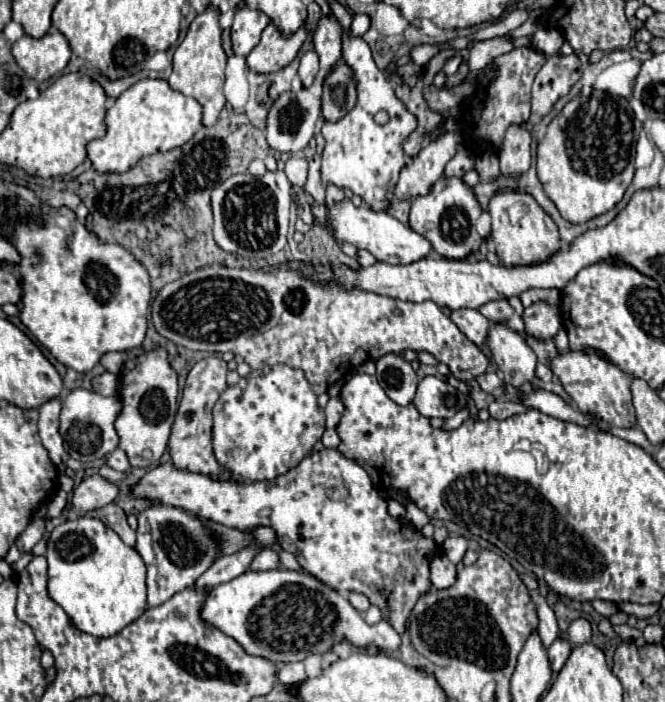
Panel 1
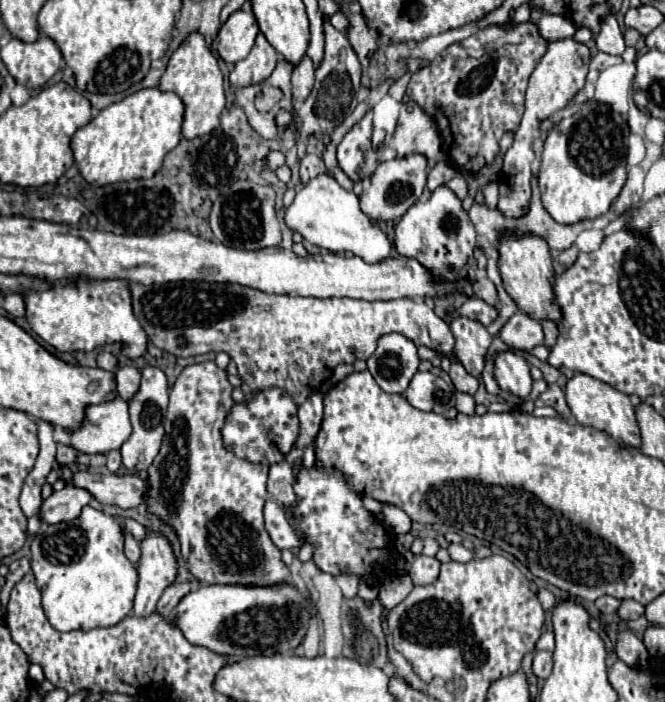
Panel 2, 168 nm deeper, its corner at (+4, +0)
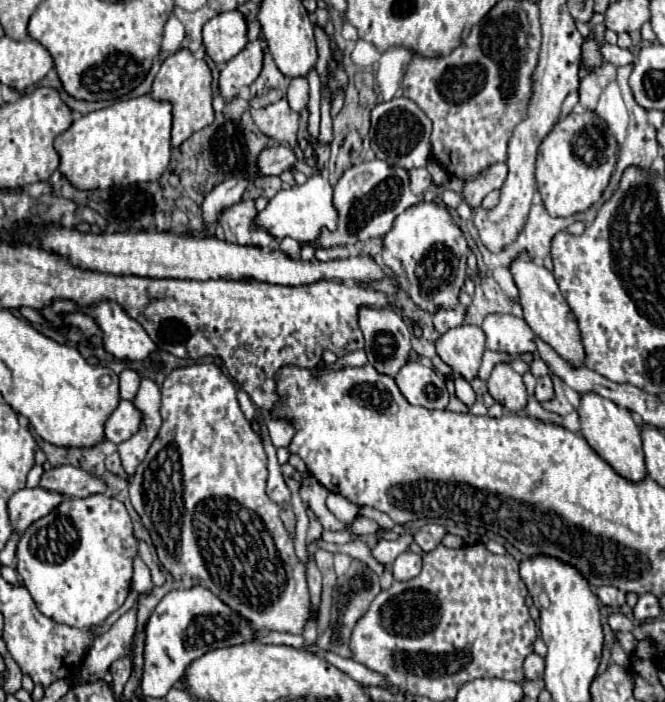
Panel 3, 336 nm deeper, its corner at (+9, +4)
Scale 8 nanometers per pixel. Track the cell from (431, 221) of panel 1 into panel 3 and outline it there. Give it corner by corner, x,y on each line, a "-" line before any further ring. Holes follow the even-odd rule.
418,202
416,206
410,206
404,210
392,224
392,230
384,236
384,264
396,274
400,286
410,294
410,298
428,312
436,312
434,316
434,328
444,334
446,330
464,324
464,310
458,306
458,292
466,280
466,274
462,272
464,260
468,256
468,244
458,228
458,224
452,220
446,206
438,202

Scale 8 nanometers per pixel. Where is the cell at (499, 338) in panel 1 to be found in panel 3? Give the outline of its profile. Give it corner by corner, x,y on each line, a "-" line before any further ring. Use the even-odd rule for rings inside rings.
510,364
494,366
488,378
488,392
496,402
502,402
510,412
520,412
526,404
526,388
522,376

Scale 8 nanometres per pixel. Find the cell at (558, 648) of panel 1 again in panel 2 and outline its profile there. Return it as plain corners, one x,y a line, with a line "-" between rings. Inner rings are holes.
535,652
533,656
533,672
537,678
549,678
553,670
553,654
551,652

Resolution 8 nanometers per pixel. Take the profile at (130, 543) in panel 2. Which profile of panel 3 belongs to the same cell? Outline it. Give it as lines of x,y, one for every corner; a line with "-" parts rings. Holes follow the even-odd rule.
140,556
134,558
134,576
132,576
132,590
138,594
150,592
152,590
152,580
150,580
150,570
148,566
142,562

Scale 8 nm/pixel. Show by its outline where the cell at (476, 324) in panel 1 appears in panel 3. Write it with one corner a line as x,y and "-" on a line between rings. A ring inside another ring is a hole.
456,326
436,340
438,356
468,382
478,376
484,348
486,336
480,326

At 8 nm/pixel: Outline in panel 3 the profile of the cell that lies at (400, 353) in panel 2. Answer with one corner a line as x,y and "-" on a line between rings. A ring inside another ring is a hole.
360,308
358,312
358,326
366,338
366,356
368,356
368,364
372,364
380,374
388,374
388,376
396,376
400,372
400,368
410,360
410,352
412,352
412,344
410,344
410,330
404,324
402,316
398,316
394,310
390,308
382,308
382,310
372,310
372,308

